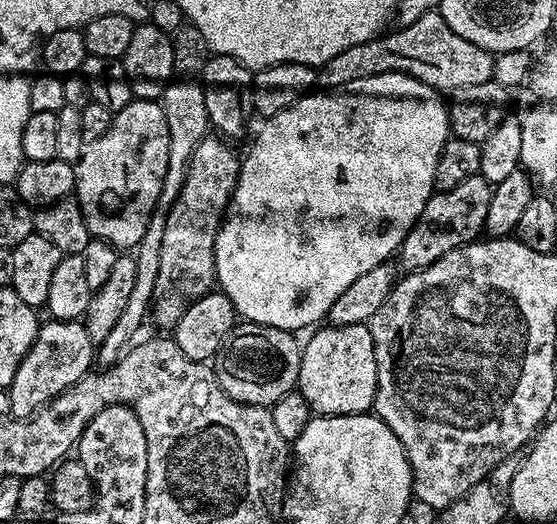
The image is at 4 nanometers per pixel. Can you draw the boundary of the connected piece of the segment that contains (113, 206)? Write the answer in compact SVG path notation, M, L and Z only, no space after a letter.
M134 98L127 106L123 106L123 110L114 112L107 134L103 134L103 138L88 141L80 160L75 165L77 173L75 199L81 204L90 237L105 240L117 250L136 249L141 243L143 234L149 229L149 219L158 211L157 200L163 190L168 161L167 118L156 99Z

